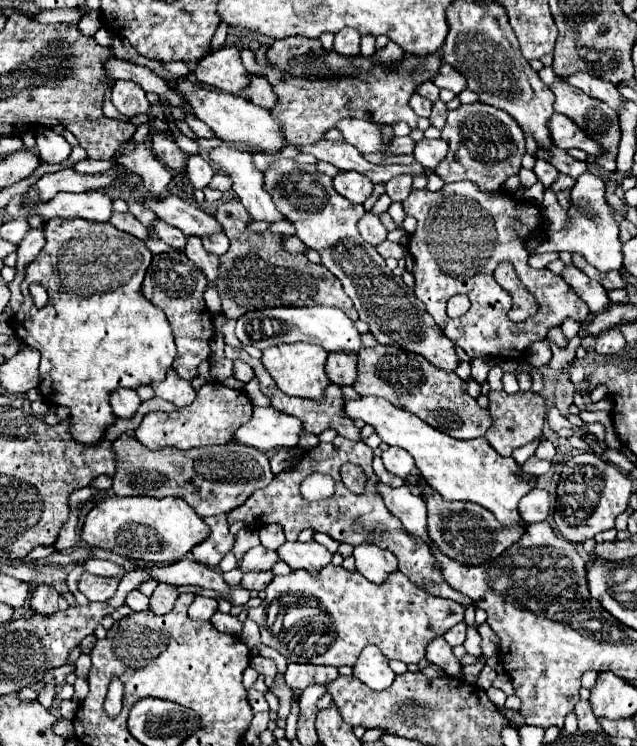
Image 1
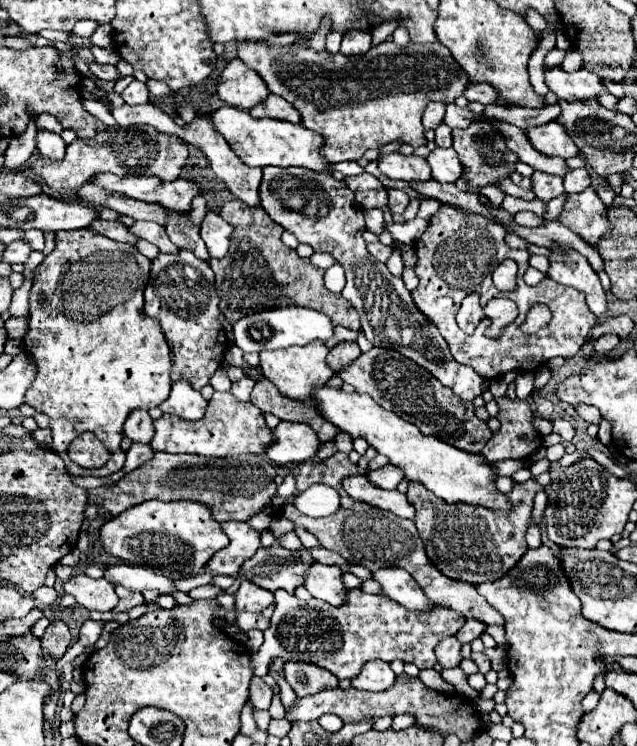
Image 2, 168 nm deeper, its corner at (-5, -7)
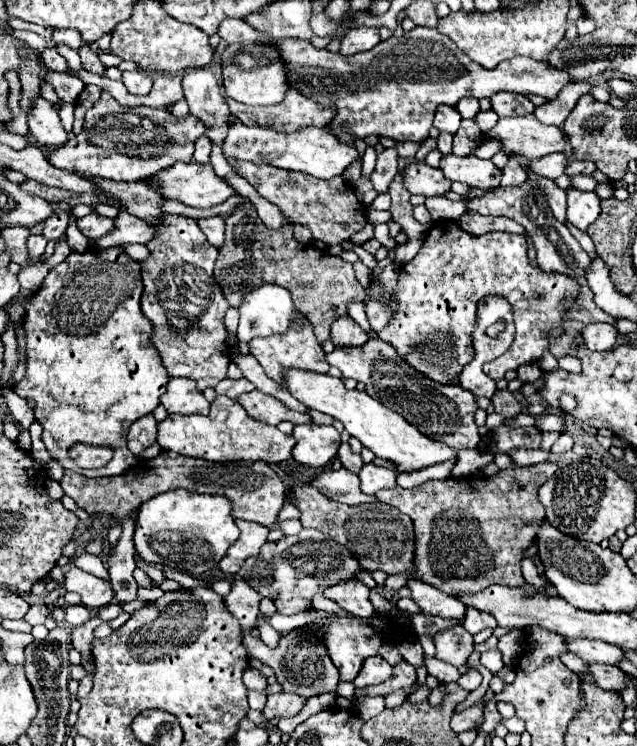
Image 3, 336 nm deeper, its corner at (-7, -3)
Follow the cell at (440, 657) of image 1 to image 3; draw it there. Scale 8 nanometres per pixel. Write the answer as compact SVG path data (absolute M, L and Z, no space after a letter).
M453 625L451 629L437 633L433 637L433 641L435 641L435 657L445 663L451 663L455 667L465 665L467 657L475 649L473 635L467 633L461 625Z

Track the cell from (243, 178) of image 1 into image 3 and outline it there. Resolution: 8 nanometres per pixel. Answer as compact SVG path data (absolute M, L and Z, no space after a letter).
M199 69L183 75L183 93L189 103L189 111L203 119L207 125L207 135L213 143L223 145L227 135L227 117L229 109L219 93L219 85L215 75L209 69Z

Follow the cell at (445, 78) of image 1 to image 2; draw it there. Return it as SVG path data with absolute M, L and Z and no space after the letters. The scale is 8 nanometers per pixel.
M469 83L469 89L465 89L463 95L465 95L469 101L479 101L479 103L483 103L483 105L499 103L493 87L487 85L487 83Z

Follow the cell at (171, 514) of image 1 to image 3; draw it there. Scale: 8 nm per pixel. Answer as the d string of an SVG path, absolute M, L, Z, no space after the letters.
M183 489L161 493L139 507L135 525L137 555L145 563L171 567L189 575L203 575L211 571L237 541L239 529L231 517L231 503L221 495L201 495Z

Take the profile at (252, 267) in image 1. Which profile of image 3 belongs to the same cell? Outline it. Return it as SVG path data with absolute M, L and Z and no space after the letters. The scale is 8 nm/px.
M241 205L237 211L233 211L227 217L225 243L219 249L219 255L217 255L217 261L215 261L215 279L219 281L225 299L233 307L239 307L243 295L249 293L249 291L253 291L253 289L257 289L261 283L275 283L275 285L285 287L291 293L291 297L293 297L295 309L299 309L309 319L309 323L313 325L315 337L317 337L319 343L323 343L323 341L329 339L331 323L337 317L341 317L341 315L347 313L347 303L351 299L363 301L363 297L365 297L363 287L355 279L355 273L353 273L353 265L351 263L343 261L341 257L333 257L327 251L321 251L321 249L313 247L311 243L307 243L307 245L299 243L293 237L293 227L291 225L285 225L285 227L281 227L277 231L265 227L257 219L257 213L255 213L255 207L253 205Z

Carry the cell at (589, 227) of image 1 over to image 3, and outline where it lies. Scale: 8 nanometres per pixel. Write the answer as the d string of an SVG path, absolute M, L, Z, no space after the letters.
M567 189L567 221L577 229L587 229L601 213L599 201L601 199L593 191L585 193L577 189Z

